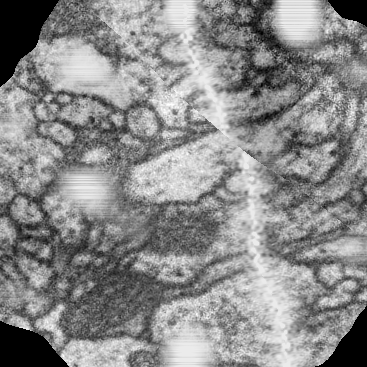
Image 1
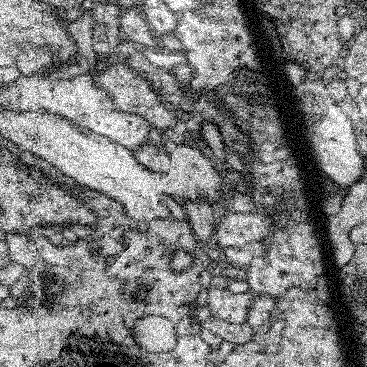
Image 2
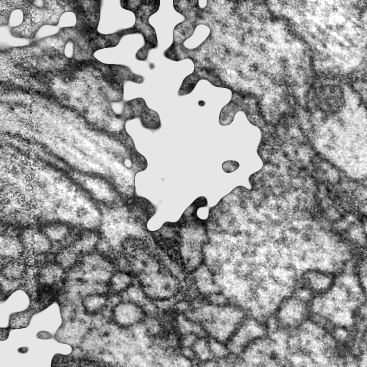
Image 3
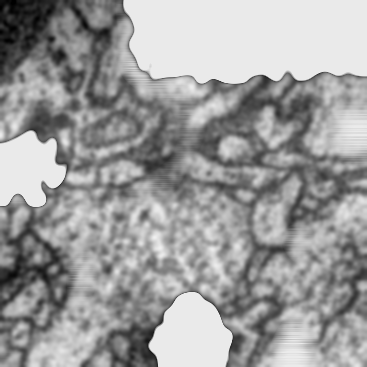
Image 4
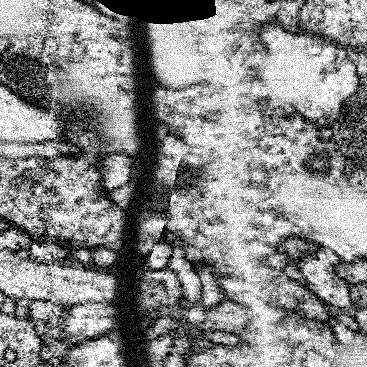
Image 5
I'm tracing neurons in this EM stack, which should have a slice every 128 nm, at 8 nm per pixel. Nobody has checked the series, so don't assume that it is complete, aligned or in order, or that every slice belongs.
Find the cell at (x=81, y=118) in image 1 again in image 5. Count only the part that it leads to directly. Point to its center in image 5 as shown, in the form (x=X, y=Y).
(x=231, y=316)

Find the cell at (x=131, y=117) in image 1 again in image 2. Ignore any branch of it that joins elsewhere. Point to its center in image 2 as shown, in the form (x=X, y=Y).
(x=201, y=214)

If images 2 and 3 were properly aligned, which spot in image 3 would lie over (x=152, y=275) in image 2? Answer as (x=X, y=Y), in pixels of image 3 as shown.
(x=128, y=296)

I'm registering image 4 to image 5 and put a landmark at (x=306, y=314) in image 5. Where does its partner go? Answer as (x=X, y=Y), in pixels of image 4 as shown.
(x=5, y=277)

